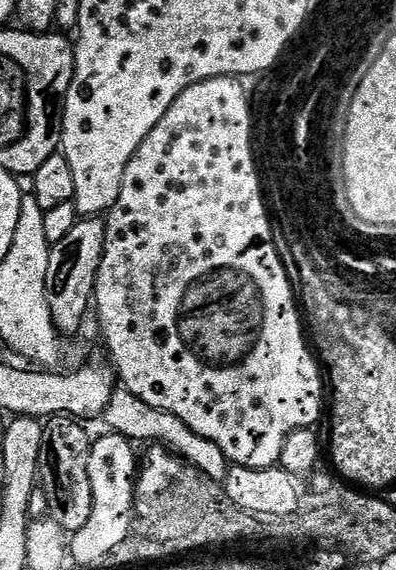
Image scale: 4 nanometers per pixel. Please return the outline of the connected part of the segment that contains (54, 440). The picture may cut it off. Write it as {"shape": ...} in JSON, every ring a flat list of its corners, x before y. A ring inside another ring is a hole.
{"shape":[[54,416,44,423,45,435,41,441,43,457,39,467,39,484,47,492,47,504,49,505,48,517,55,519,63,528,70,532,83,528,87,519,91,516,91,476,89,475,89,451,91,449,91,437,84,430,82,423,72,416]]}

